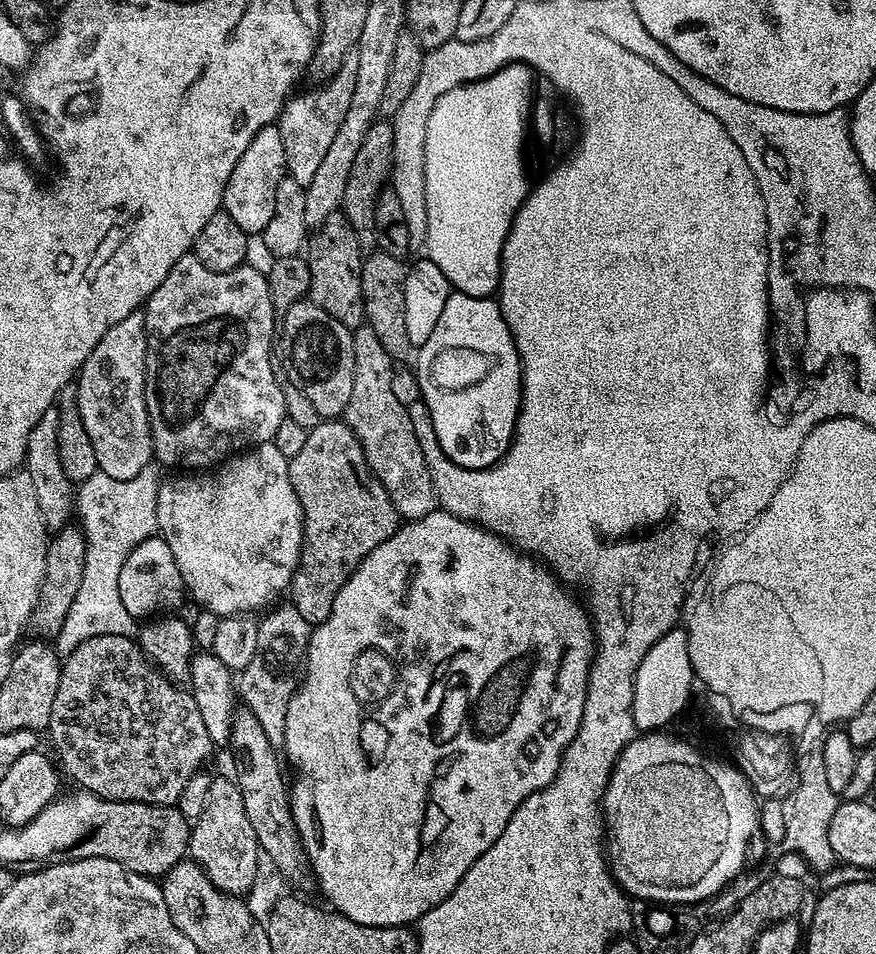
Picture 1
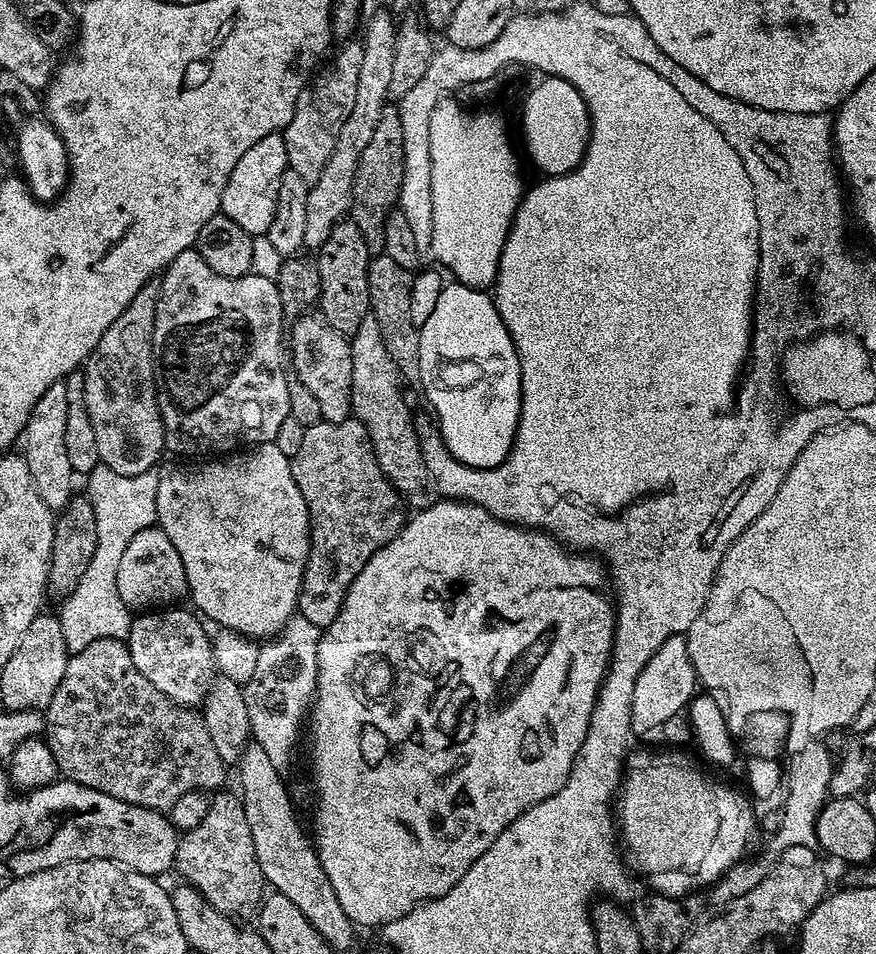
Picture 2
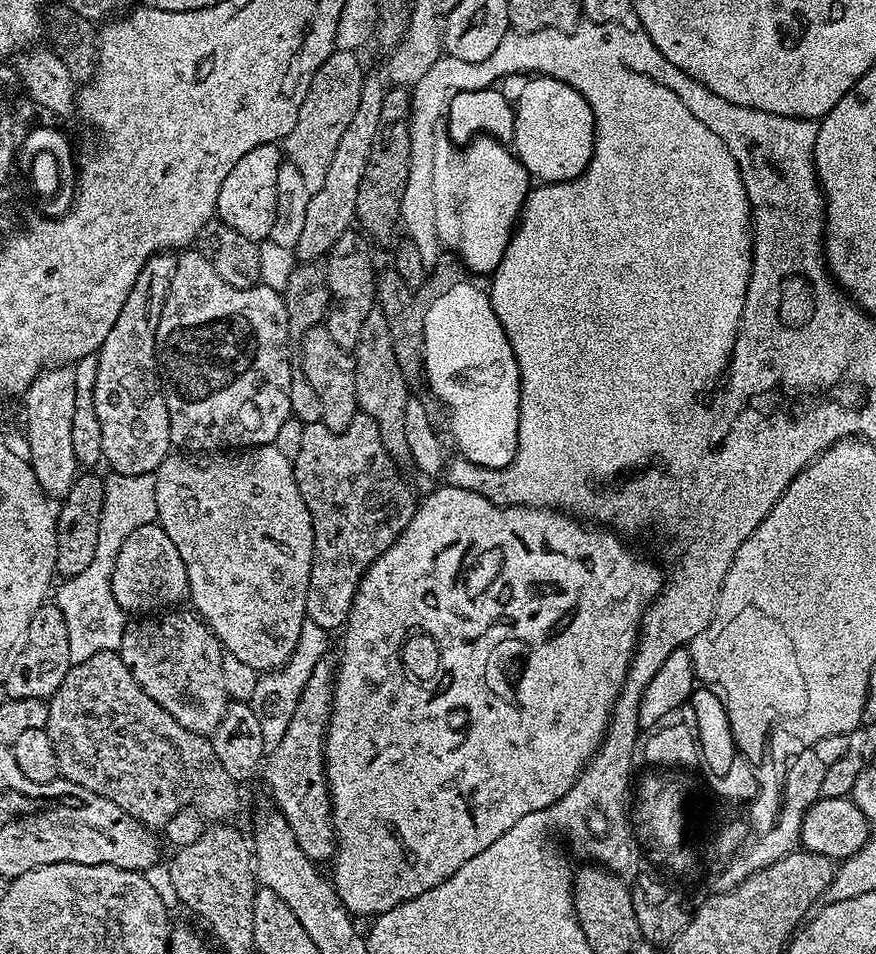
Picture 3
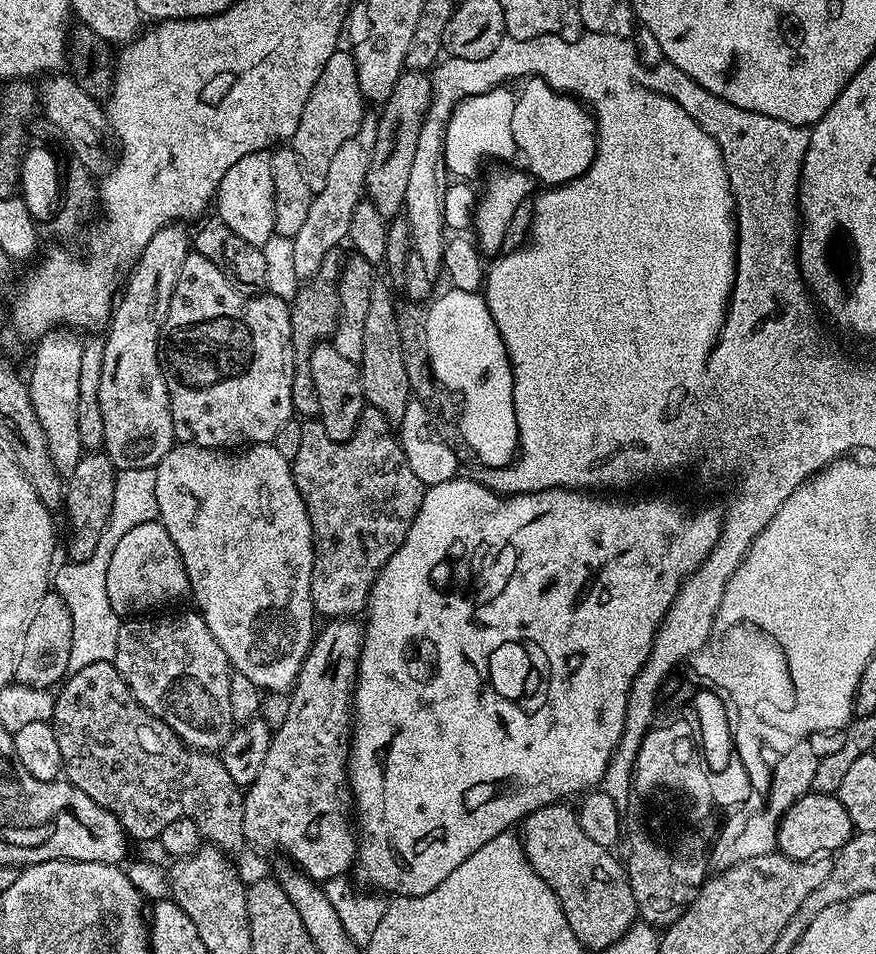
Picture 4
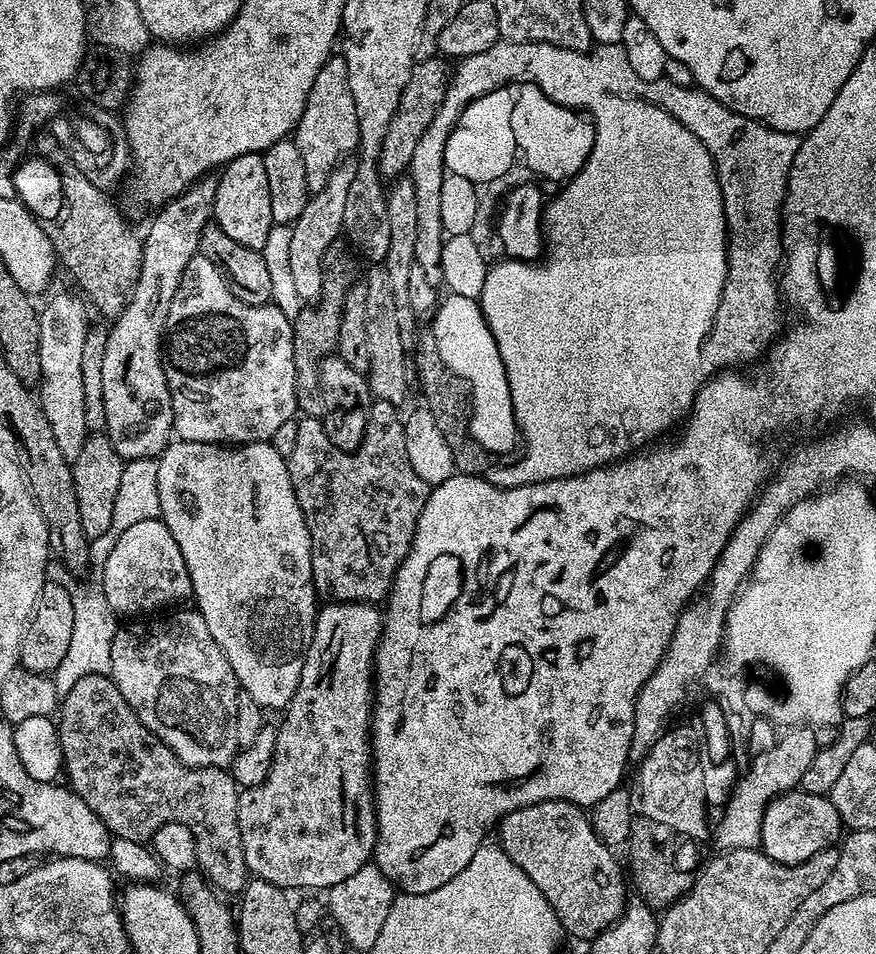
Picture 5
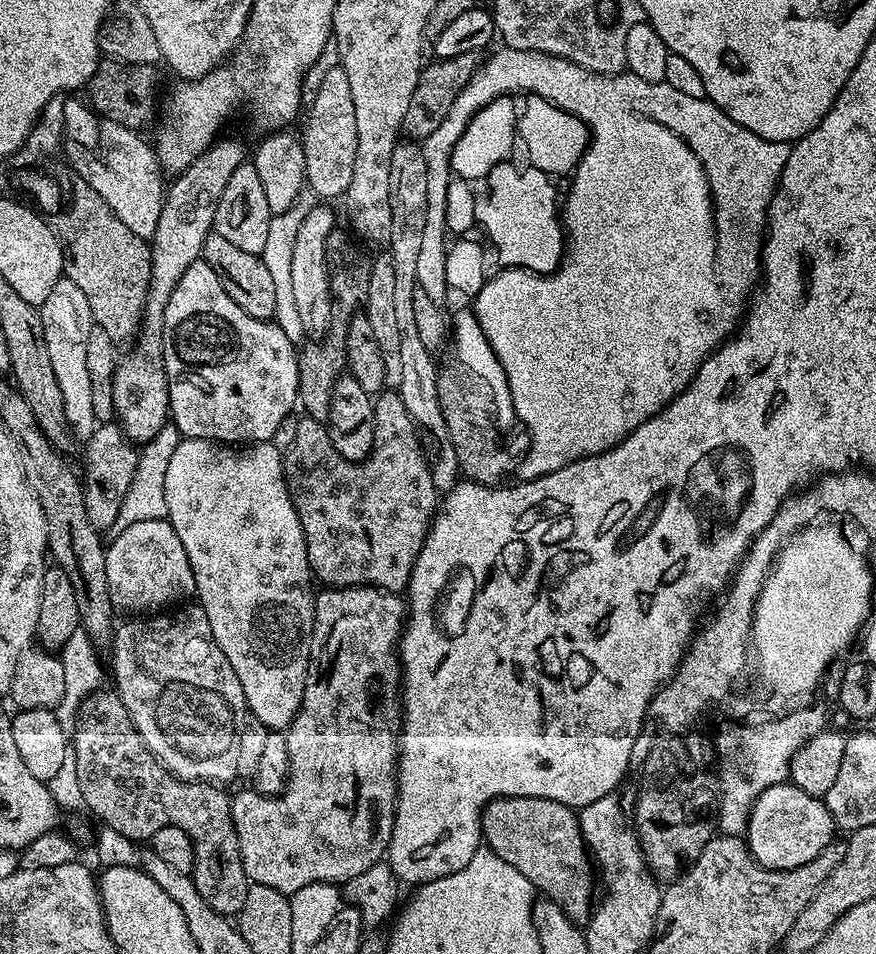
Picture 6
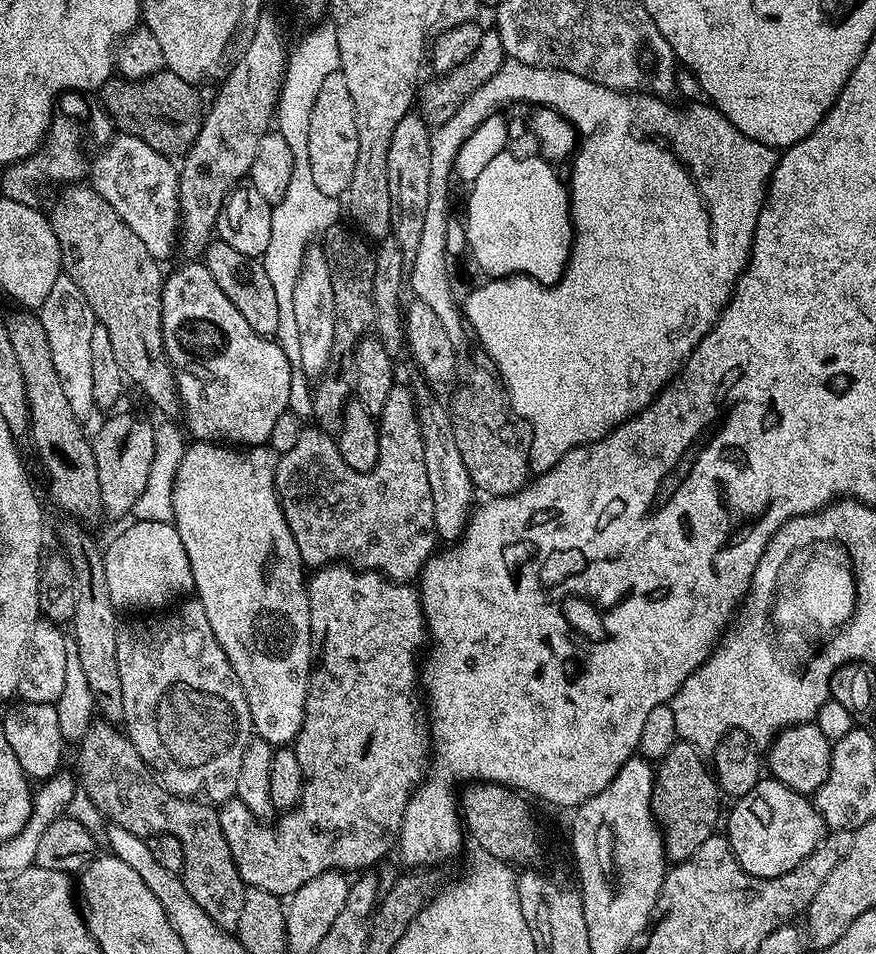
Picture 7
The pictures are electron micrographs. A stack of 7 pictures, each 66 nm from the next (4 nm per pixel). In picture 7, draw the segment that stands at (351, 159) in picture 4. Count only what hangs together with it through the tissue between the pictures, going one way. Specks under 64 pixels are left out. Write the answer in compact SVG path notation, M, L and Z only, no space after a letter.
M309 247L308 253L304 255L298 282L294 282L294 319L298 326L299 371L301 368L309 376L307 377L309 381L319 381L334 350L334 326L336 325L334 286L330 283L330 266L326 262L323 247Z

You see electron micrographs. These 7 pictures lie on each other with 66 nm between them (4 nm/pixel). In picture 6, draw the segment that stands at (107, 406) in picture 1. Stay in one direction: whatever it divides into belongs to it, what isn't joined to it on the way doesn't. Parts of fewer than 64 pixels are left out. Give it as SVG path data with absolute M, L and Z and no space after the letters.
M217 139L216 143L204 151L200 157L186 168L184 172L175 177L176 180L167 185L164 197L162 214L158 220L158 226L152 237L150 247L152 250L152 265L150 266L150 286L144 303L144 319L140 325L138 335L135 337L136 349L119 357L116 361L116 369L112 375L114 382L114 420L120 425L120 429L126 434L126 438L133 445L143 446L162 430L164 424L169 423L168 411L168 377L164 375L164 362L162 359L162 337L164 334L164 315L166 314L166 302L170 302L170 294L174 294L174 286L178 286L178 278L186 274L187 268L198 259L201 259L200 251L206 242L208 235L214 231L216 223L216 211L218 202L222 198L222 190L226 190L226 182L234 175L234 170L245 163L244 148L236 140Z

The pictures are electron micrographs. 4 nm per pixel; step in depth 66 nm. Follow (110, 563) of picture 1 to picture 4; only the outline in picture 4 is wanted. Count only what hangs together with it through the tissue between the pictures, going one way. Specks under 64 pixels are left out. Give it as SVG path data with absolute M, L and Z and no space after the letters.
M155 468L119 469L114 482L114 506L110 510L106 530L102 530L102 539L98 541L98 546L94 546L94 554L78 565L55 569L54 590L62 602L66 602L66 610L70 610L70 622L74 622L69 673L82 670L82 666L91 666L94 662L115 661L122 618L114 606L110 606L110 598L106 594L106 570L110 570L110 554L114 554L114 546L118 546L122 534L134 530L134 526L142 526L142 522L159 517L157 486Z

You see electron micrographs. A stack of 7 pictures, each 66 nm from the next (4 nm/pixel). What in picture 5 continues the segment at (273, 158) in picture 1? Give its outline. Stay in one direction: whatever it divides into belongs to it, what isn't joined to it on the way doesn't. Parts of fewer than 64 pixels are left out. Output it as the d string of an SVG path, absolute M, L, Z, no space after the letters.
M261 153L242 154L219 169L212 214L217 226L226 230L226 235L234 238L234 242L263 250L274 225L270 214L270 185L266 182L266 162Z

